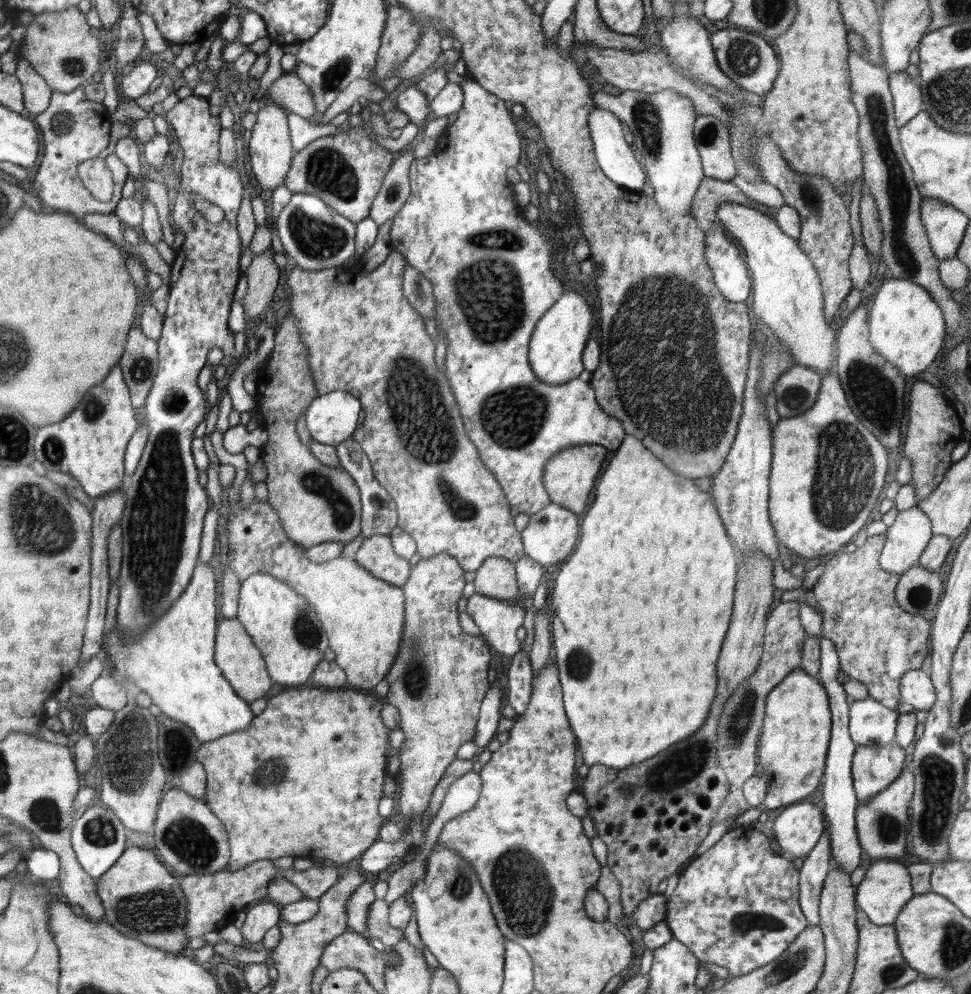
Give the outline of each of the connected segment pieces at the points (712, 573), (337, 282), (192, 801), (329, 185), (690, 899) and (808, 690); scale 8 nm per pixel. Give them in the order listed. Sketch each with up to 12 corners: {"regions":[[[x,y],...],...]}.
{"regions":[[[625,435],[550,592],[583,764],[704,724],[739,555]],[[391,249],[292,265],[318,394],[421,558],[516,562],[521,532],[464,432]],[[166,791],[153,830],[166,866],[227,868],[224,825],[202,799]],[[361,127],[296,152],[284,182],[354,224],[392,164]],[[737,825],[681,873],[673,938],[730,977],[806,928],[799,870]],[[798,668],[767,694],[762,806],[822,780],[828,693]]]}

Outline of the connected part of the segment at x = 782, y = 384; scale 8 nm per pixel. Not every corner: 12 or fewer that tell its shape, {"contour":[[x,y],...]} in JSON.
{"contour":[[796,365],[776,381],[781,417],[814,406],[822,376]]}

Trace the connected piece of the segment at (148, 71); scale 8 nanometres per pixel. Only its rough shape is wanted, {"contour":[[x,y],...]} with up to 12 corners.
{"contour":[[156,61],[134,65],[123,76],[121,91],[135,100],[160,74]]}

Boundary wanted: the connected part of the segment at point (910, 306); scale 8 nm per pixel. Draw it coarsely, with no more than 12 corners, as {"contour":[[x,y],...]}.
{"contour":[[886,277],[873,349],[904,376],[938,361],[947,331],[923,286]]}

